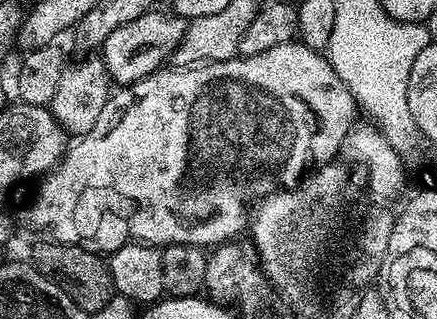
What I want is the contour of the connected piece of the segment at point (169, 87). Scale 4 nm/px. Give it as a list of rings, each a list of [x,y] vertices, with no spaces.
[[[292,41],[285,45],[273,45],[273,49],[265,49],[265,53],[245,55],[226,59],[220,63],[204,63],[182,69],[160,69],[141,81],[118,88],[108,99],[105,109],[101,109],[101,117],[97,117],[97,125],[89,129],[89,133],[78,136],[68,146],[59,164],[38,180],[39,188],[31,199],[31,208],[27,215],[31,223],[39,231],[48,231],[50,238],[56,243],[82,244],[95,231],[95,223],[112,211],[119,219],[127,222],[127,231],[132,240],[152,245],[168,243],[191,243],[204,249],[212,245],[225,243],[236,238],[242,229],[247,209],[247,198],[254,191],[267,187],[270,183],[279,183],[282,179],[298,180],[312,165],[330,163],[340,154],[339,146],[349,133],[350,127],[357,122],[356,99],[353,93],[342,83],[341,77],[332,69],[326,54],[314,51],[304,43]]]

